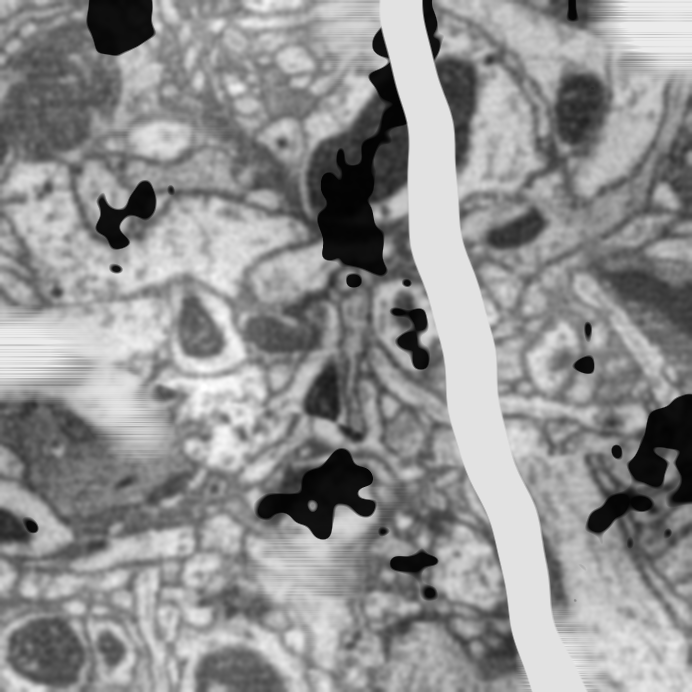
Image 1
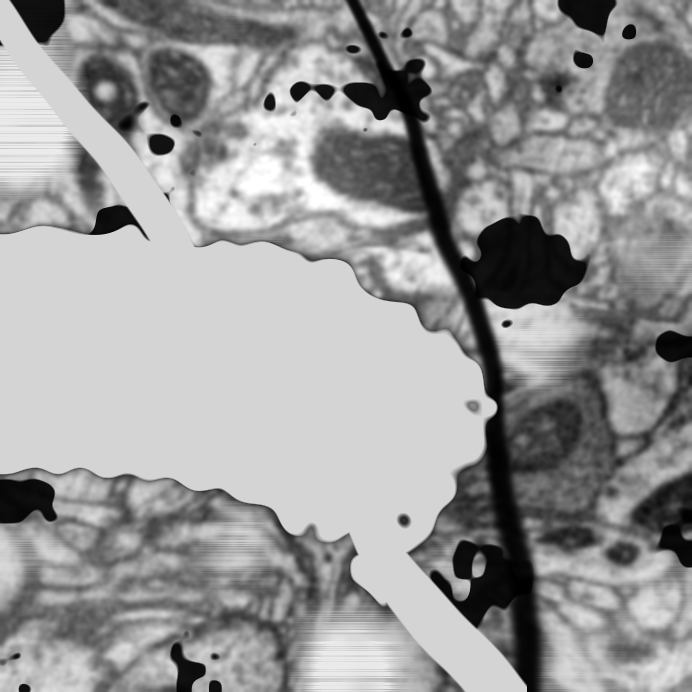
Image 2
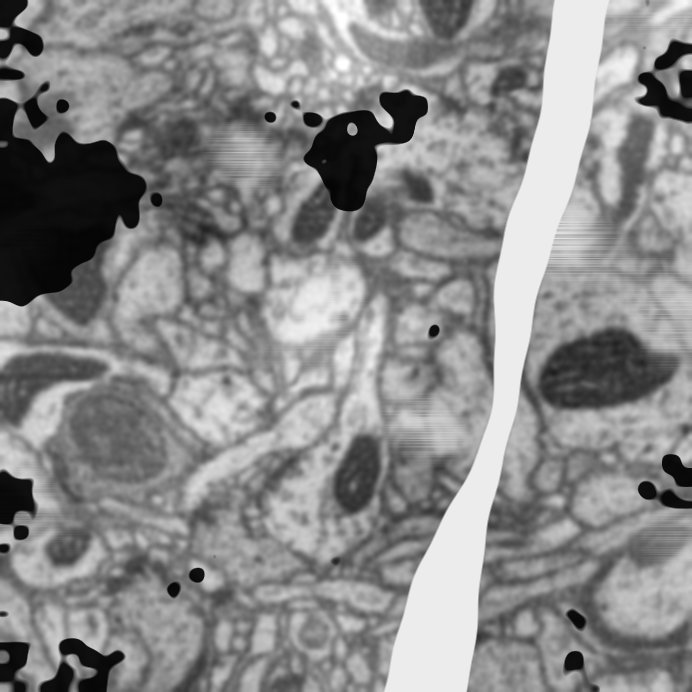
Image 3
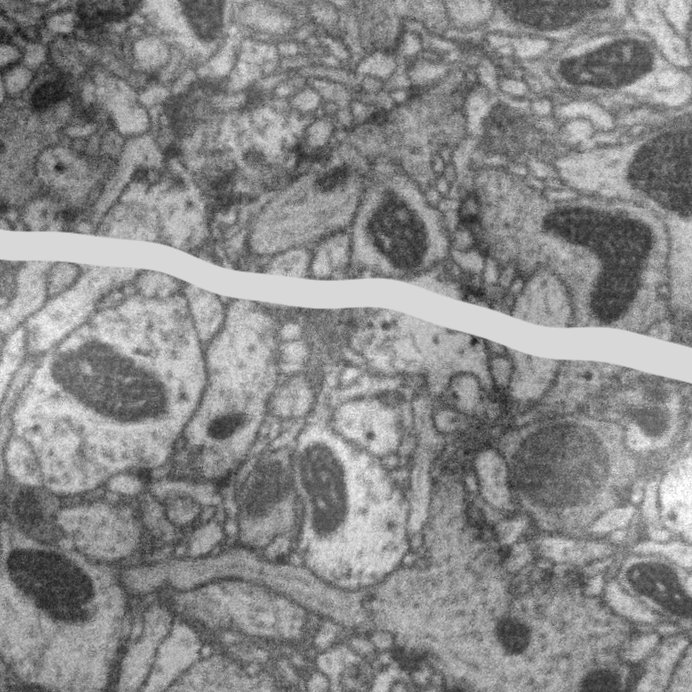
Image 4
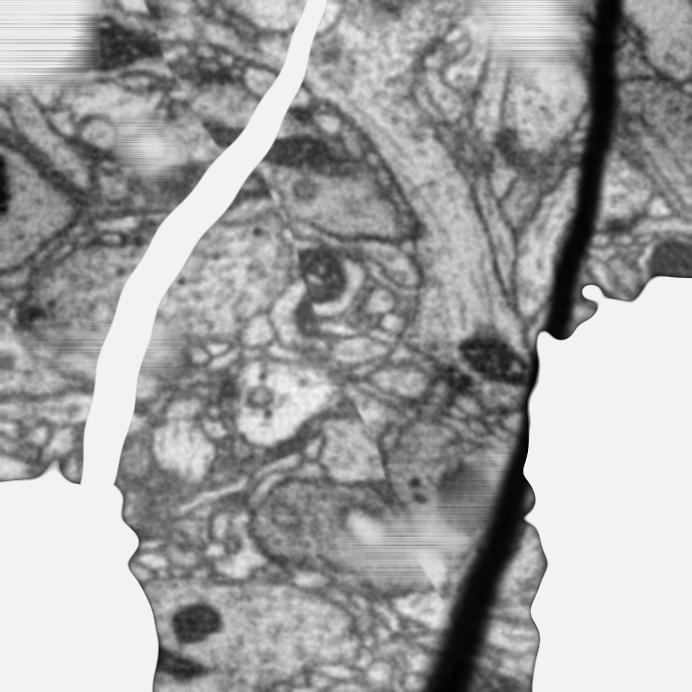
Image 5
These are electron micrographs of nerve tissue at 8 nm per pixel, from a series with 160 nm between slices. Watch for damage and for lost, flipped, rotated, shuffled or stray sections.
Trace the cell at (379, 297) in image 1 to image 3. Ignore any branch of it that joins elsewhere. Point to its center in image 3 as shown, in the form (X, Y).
(457, 297)

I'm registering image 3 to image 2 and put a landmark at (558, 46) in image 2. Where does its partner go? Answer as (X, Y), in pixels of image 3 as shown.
(145, 78)

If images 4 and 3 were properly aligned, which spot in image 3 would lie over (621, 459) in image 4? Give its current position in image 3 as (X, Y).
(62, 427)

